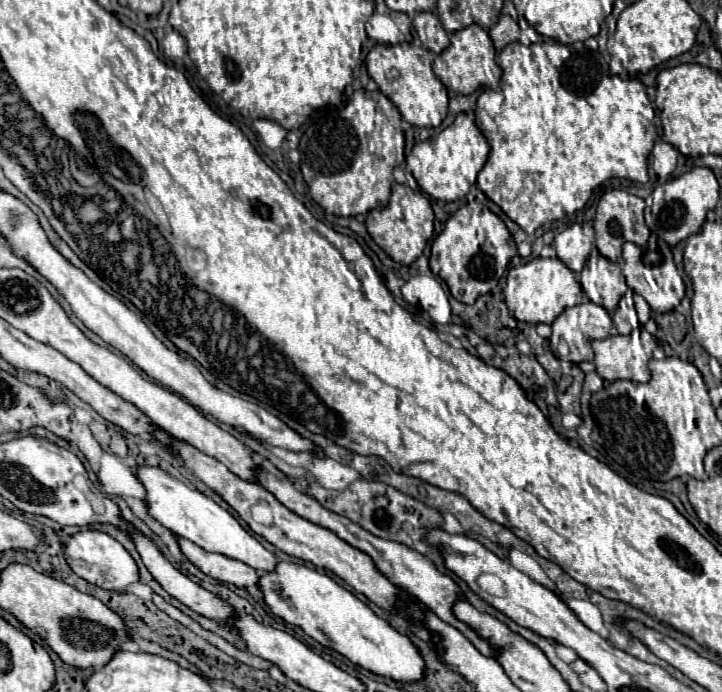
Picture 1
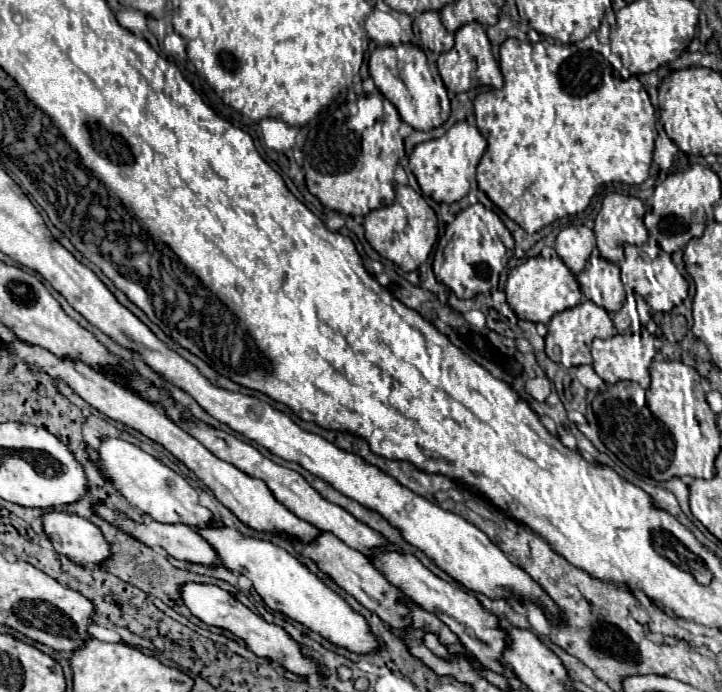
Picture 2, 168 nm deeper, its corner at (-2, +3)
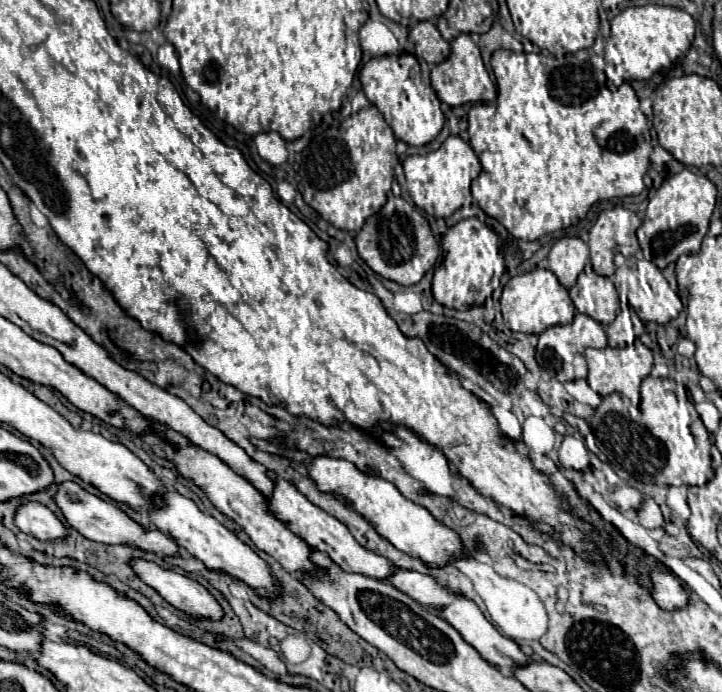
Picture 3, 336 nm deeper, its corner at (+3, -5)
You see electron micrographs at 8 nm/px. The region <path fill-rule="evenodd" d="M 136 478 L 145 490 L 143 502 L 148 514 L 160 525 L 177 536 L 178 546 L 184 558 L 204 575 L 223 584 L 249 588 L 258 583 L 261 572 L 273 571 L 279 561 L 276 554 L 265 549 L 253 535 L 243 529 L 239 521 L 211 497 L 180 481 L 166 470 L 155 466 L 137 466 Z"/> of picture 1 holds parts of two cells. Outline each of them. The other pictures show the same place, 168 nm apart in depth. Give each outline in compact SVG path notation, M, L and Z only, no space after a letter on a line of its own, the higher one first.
M137 466L134 468L134 472L136 478L144 487L146 495L143 502L148 508L148 514L171 533L175 533L177 537L189 539L191 543L196 543L198 547L202 547L206 551L242 561L256 571L268 572L274 570L274 566L279 561L276 554L265 549L253 535L242 528L232 514L215 503L211 497L207 497L192 486L187 486L160 467Z
M177 537L177 542L184 558L198 567L204 575L212 577L217 582L229 583L240 588L257 585L261 572L252 569L246 563L226 555L206 551L183 537Z

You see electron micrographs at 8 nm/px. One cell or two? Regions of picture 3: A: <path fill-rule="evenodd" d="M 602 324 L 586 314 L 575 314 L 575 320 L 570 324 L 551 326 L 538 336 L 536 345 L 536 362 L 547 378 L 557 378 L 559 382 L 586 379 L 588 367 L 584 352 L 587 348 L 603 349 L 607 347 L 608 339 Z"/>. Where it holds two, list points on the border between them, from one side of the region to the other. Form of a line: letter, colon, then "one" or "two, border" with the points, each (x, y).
A: one

